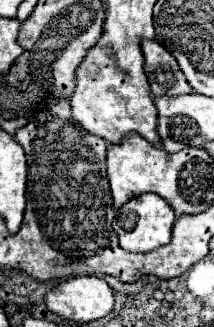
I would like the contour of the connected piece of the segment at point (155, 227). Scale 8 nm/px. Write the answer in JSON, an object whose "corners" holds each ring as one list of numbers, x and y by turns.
{"corners":[[147,193,147,195,141,195,139,199,131,199,121,209,117,209,117,215,113,219,113,229,119,237,119,245,125,251,147,253,147,251,153,251,157,247,171,243,173,223,175,223,175,213,167,205,167,201,155,193]]}

